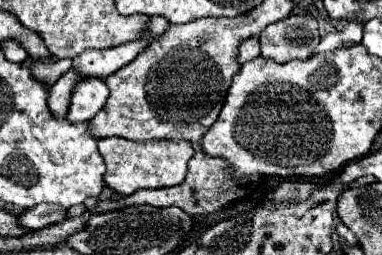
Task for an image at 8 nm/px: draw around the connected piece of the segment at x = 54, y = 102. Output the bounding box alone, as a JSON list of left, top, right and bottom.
[48,71,80,117]

